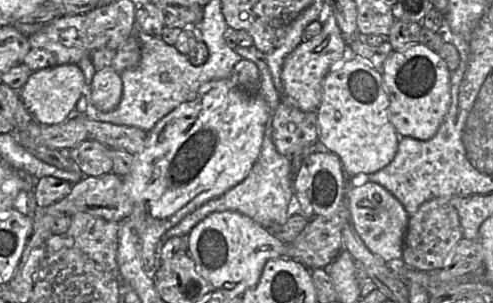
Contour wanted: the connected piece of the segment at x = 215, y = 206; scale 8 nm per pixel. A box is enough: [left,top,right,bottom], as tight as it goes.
[161,118,301,245]

